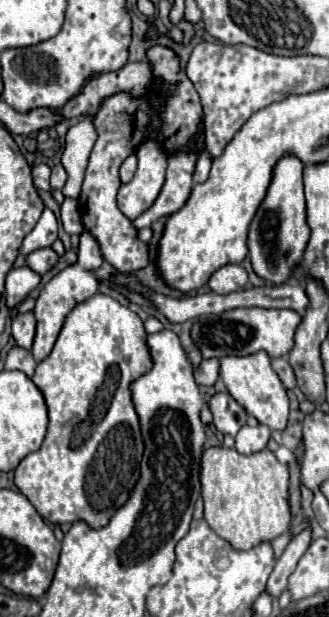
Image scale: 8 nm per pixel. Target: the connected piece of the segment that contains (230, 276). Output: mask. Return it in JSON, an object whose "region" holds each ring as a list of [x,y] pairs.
{"region":[[[226,264],[222,268],[218,268],[210,280],[208,280],[208,286],[212,288],[212,292],[216,294],[230,294],[230,292],[236,292],[236,290],[242,290],[248,282],[246,278],[246,270],[240,266],[240,264]]]}

